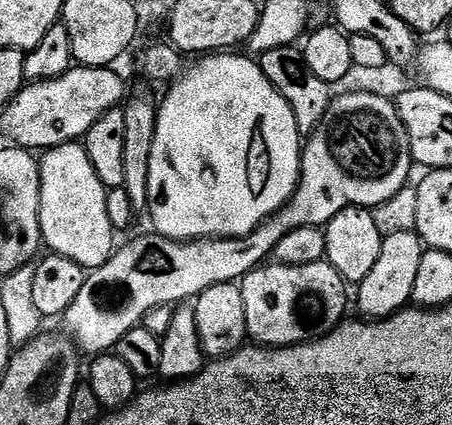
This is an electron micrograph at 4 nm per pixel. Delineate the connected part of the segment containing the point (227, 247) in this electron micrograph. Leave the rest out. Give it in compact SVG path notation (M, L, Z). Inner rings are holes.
M356 90L353 94L337 93L333 97L326 116L303 143L300 155L300 183L290 201L246 238L198 238L191 242L175 242L173 238L164 238L158 233L148 232L145 238L136 238L119 247L97 270L91 271L82 284L82 292L74 299L74 304L62 316L63 329L71 338L77 351L84 356L99 356L115 351L118 340L126 336L135 326L141 325L150 308L159 306L175 307L177 304L195 300L206 288L214 284L227 282L239 283L252 270L261 265L271 255L272 249L294 228L307 226L327 226L338 212L351 206L375 208L386 204L400 189L409 185L408 178L414 171L410 140L402 124L395 101L391 97L371 94L368 90Z

